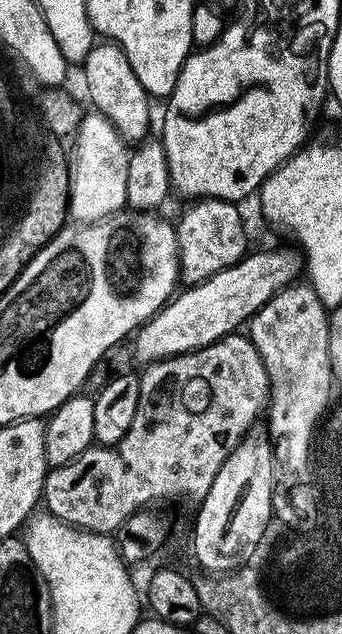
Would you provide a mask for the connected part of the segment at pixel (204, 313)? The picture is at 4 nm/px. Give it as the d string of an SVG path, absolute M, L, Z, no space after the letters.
M277 247L274 251L246 254L235 265L215 273L210 279L186 286L185 292L182 290L174 294L149 322L137 328L131 339L134 361L140 365L156 363L159 359L170 359L172 355L198 351L216 339L234 334L240 323L241 326L248 324L263 304L271 301L271 297L284 287L290 286L302 269L303 255L300 250Z

